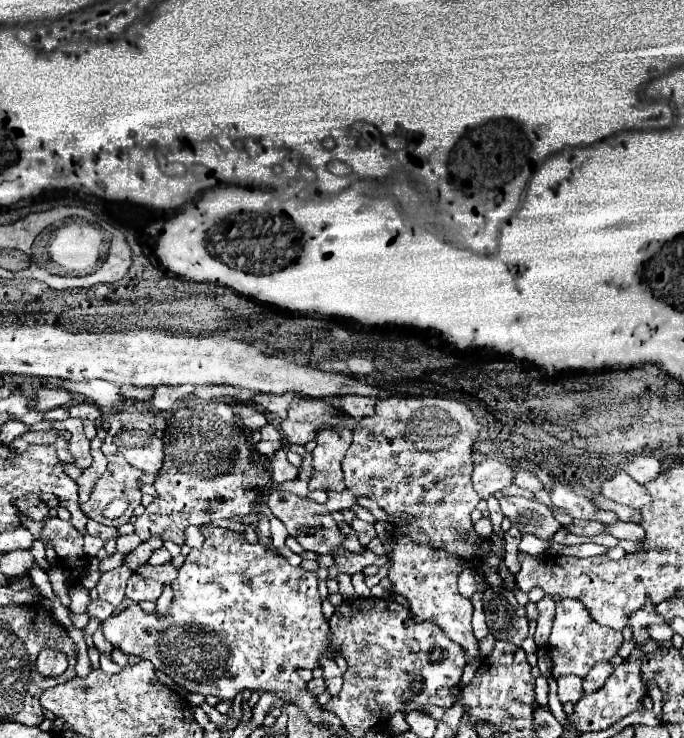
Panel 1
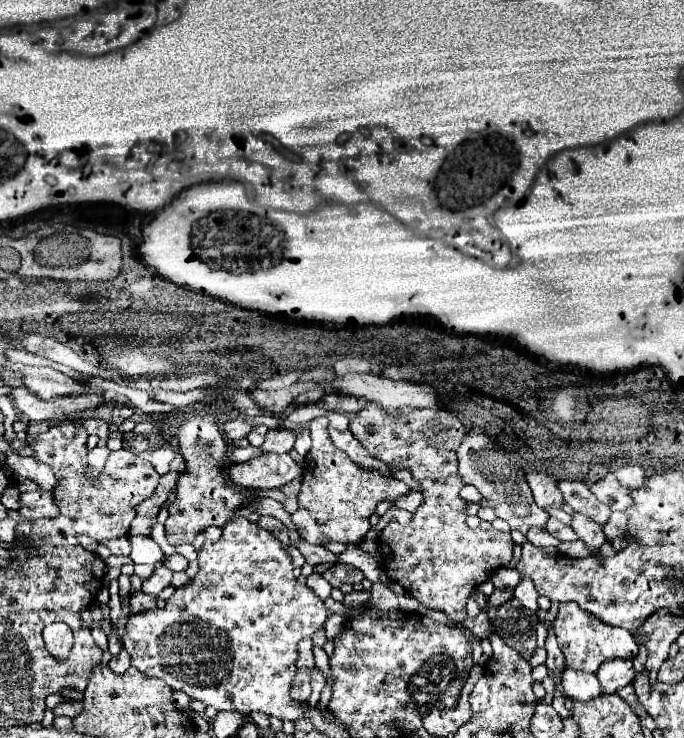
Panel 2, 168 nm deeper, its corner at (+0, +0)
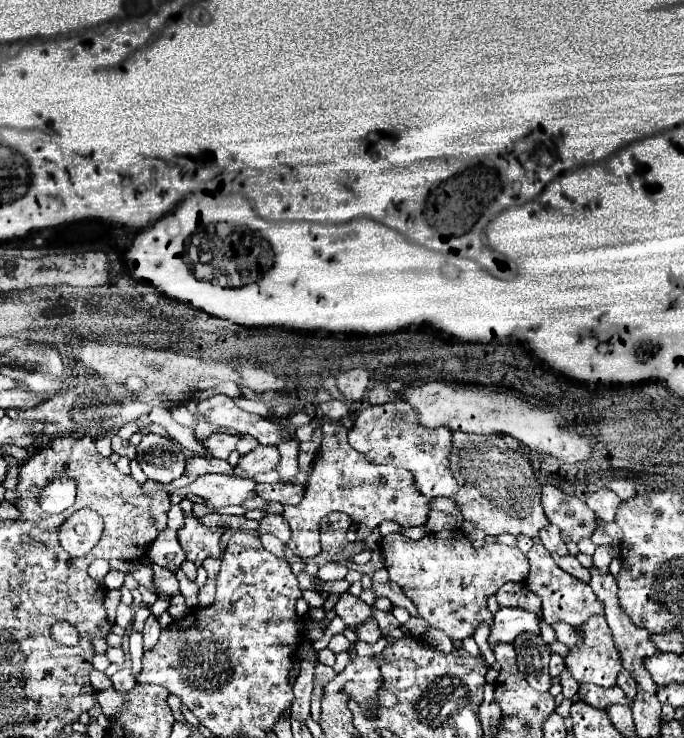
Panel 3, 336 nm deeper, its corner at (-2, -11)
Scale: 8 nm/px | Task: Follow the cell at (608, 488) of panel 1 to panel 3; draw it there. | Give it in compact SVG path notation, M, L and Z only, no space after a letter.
M598 489L596 493L592 493L588 497L586 503L596 513L598 519L602 519L602 521L614 521L618 505L620 505L620 499L610 489Z

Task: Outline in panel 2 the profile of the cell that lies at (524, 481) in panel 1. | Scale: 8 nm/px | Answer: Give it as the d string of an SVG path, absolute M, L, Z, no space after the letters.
M528 472L528 484L534 492L534 500L540 508L562 508L564 498L558 488L558 480L544 472Z

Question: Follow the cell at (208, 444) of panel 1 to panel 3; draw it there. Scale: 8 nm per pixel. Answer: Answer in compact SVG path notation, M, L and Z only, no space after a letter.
M184 515L184 525L178 529L178 541L186 553L186 559L200 563L208 555L220 557L220 539L222 531L202 525L202 521L194 515Z

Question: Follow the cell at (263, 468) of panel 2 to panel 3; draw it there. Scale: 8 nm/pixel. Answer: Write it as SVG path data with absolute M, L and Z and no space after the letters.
M200 475L194 483L172 495L172 503L180 503L188 493L206 499L210 505L242 505L246 499L254 499L254 479L236 475Z

